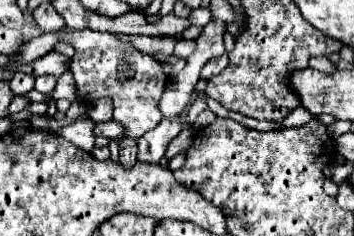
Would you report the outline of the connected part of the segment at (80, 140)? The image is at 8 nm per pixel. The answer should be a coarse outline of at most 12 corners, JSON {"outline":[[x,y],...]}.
{"outline":[[75,120],[61,128],[61,136],[91,152],[95,146],[95,122]]}

